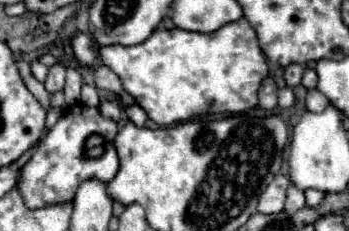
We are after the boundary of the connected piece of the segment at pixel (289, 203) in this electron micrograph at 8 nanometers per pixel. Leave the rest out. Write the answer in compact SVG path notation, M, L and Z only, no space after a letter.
M293 183L287 189L287 199L285 199L285 211L287 213L295 213L301 207L305 207L305 195L301 189L297 189Z

